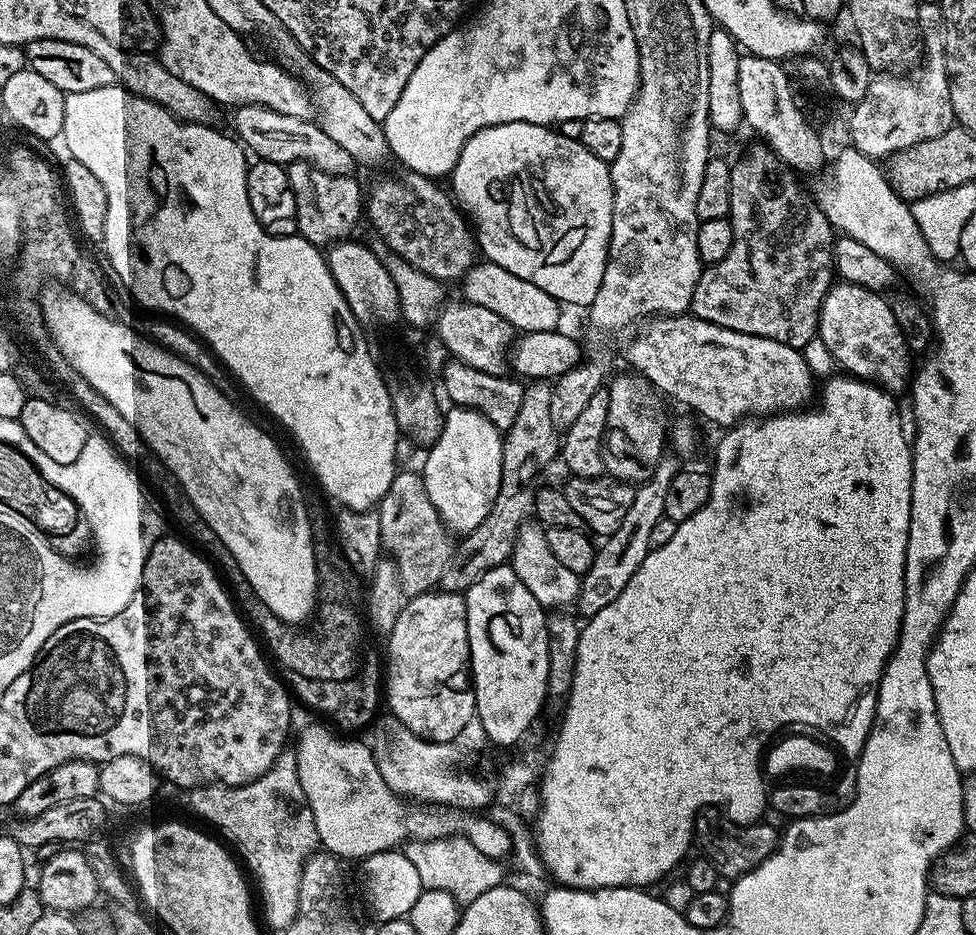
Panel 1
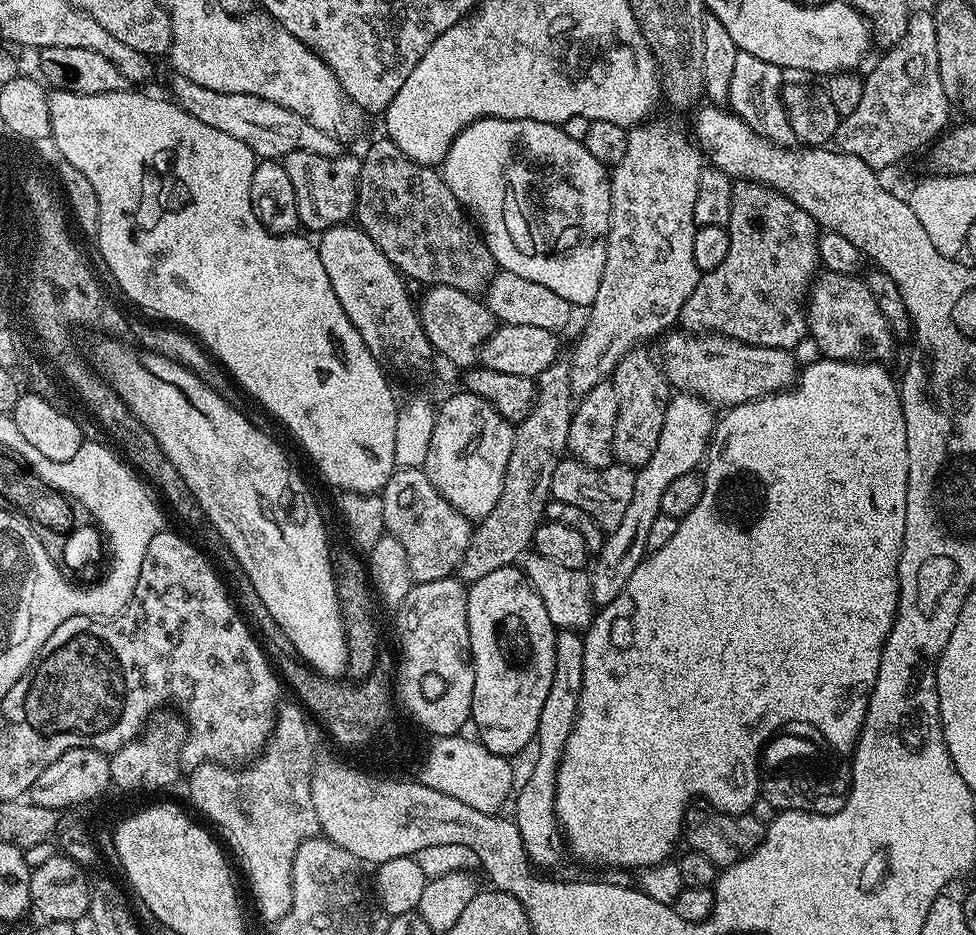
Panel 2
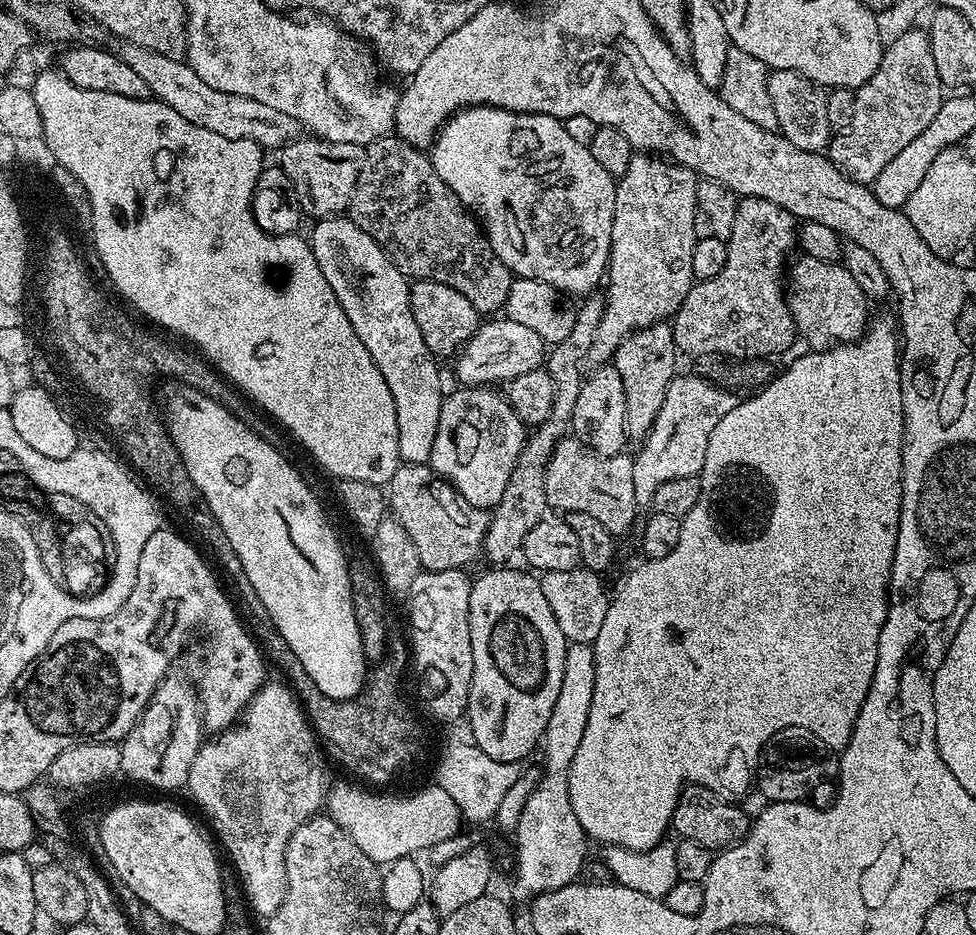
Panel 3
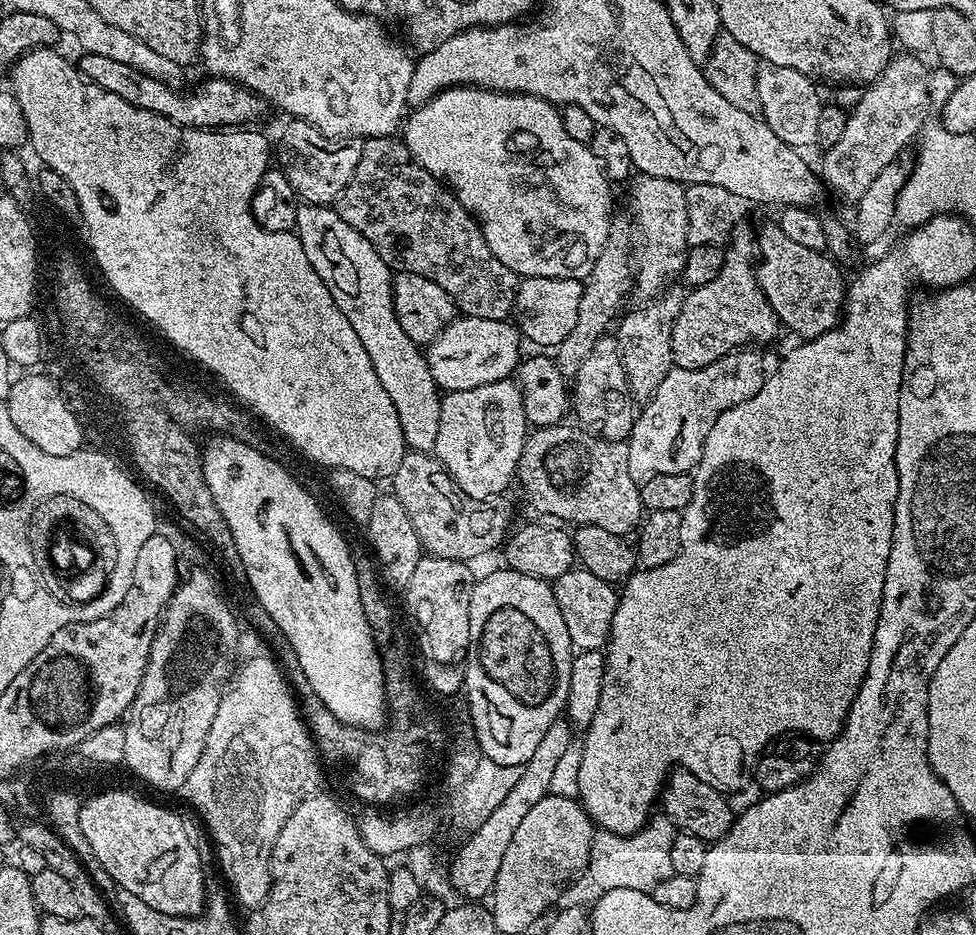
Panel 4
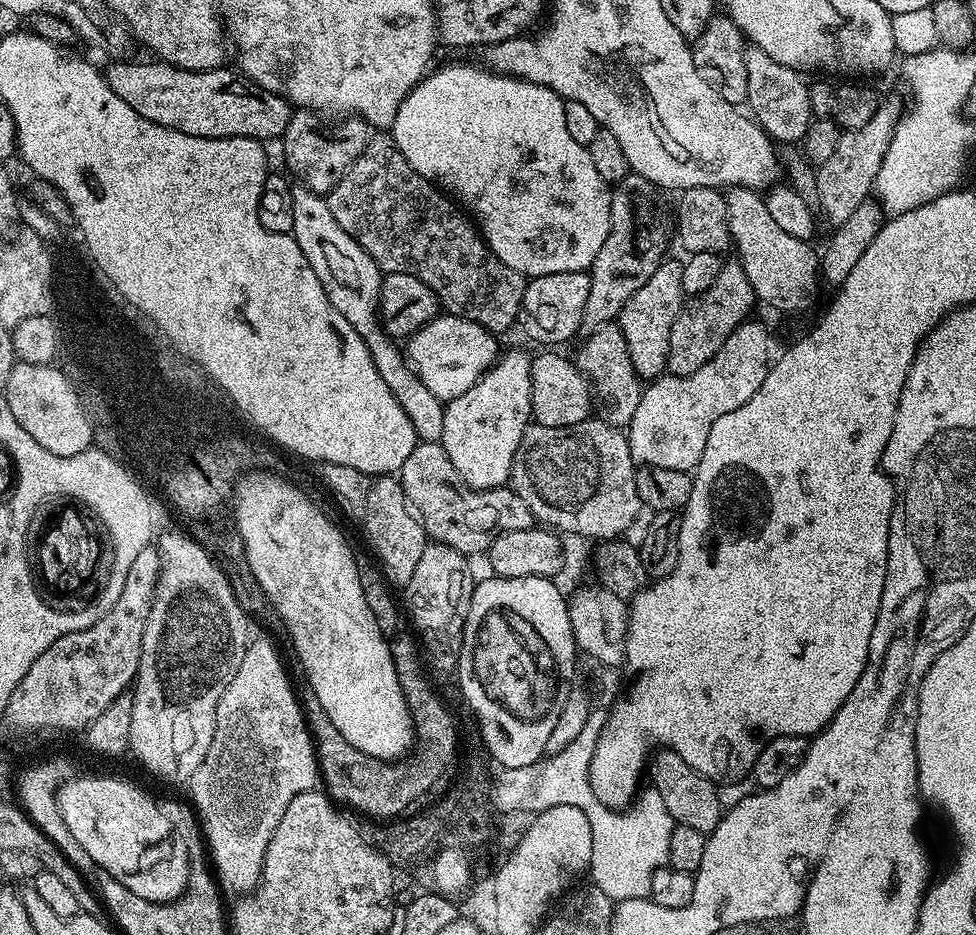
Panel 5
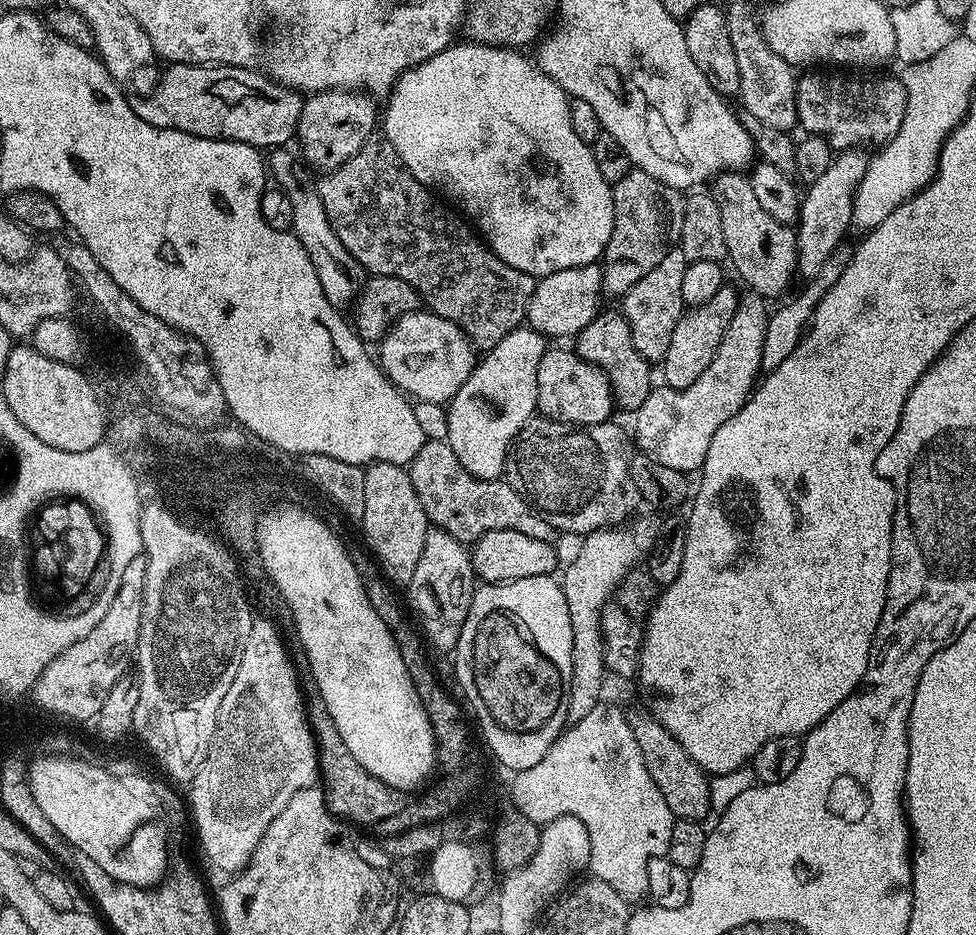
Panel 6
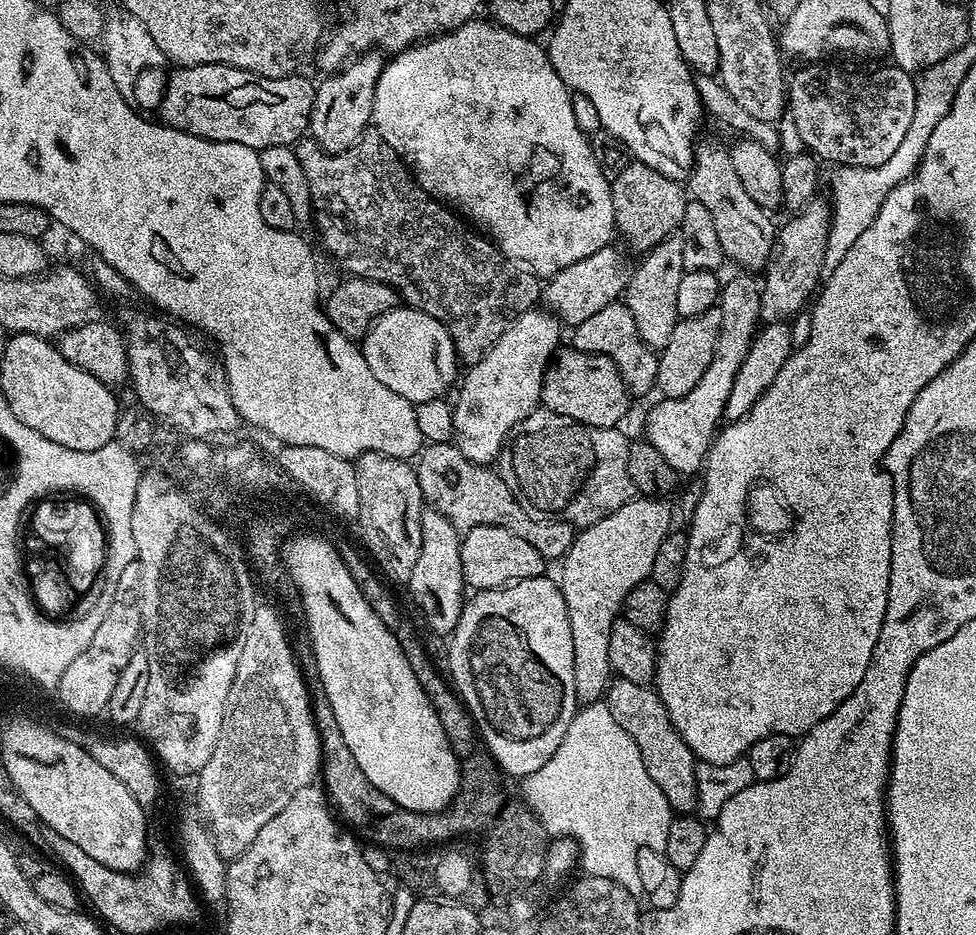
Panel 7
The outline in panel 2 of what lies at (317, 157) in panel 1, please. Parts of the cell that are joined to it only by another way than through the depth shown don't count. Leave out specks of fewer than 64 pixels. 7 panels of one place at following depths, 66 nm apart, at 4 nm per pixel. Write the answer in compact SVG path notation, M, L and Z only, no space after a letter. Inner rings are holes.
M173 75L171 79L171 99L182 110L186 110L186 114L198 118L198 122L206 122L206 126L214 126L214 130L222 130L238 138L238 142L246 142L246 146L250 146L252 153L260 160L280 160L298 150L323 156L341 155L341 141L332 133L318 130L318 126L310 126L306 118L266 98L258 98L254 94L226 94L218 90L206 90L206 86L198 86L198 82L190 82L190 78L185 76Z

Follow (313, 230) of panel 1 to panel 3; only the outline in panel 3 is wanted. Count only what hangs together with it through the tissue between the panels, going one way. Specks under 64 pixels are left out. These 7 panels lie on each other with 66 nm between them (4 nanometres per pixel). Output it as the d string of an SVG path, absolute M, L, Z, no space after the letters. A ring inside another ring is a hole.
M319 138L304 139L289 140L278 152L278 167L294 185L294 194L298 194L301 213L305 217L312 216L311 218L327 218L347 213L358 174L362 170L365 145L330 142Z

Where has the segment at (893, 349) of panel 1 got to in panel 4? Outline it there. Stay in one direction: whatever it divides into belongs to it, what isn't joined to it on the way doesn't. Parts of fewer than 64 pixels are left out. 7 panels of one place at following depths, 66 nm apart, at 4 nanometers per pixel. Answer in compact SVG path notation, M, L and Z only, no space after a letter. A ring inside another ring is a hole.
M772 222L758 232L756 277L765 298L783 327L797 331L805 340L816 340L840 323L846 312L845 273L831 256L809 250L782 234L779 223Z

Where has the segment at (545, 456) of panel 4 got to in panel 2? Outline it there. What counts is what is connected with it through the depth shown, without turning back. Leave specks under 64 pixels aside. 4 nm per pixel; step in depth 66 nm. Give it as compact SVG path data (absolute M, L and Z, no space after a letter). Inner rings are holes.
M564 458L554 470L551 499L578 506L578 510L586 510L596 524L611 530L622 522L622 514L626 514L626 506L630 506L635 481L636 472L619 462L613 462L608 468L591 468L578 459Z

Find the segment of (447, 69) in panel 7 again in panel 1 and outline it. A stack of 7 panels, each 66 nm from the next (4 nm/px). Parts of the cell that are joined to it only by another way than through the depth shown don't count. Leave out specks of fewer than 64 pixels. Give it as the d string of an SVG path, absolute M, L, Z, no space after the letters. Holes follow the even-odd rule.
M506 122L470 137L462 146L451 180L451 195L474 225L474 240L485 261L526 278L526 282L534 282L561 305L577 304L584 310L594 302L608 265L608 243L612 237L614 190L609 161L594 158L579 140L566 138L555 127Z

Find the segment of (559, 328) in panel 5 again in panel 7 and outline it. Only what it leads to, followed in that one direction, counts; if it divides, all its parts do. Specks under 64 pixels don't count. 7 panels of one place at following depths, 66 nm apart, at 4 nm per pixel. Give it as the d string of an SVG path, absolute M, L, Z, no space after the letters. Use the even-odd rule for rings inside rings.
M609 246L590 254L590 258L582 262L574 262L574 266L566 266L566 270L551 277L543 285L542 304L557 320L575 326L586 322L586 318L591 318L598 310L602 310L602 306L617 303L628 287L629 277L630 264L628 268L623 254L616 246Z

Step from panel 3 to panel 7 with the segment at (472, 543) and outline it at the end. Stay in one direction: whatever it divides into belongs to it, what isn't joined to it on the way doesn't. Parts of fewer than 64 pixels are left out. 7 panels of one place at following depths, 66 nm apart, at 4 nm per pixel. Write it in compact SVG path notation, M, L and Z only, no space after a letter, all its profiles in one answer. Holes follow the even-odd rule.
M452 442L428 444L419 453L419 460L420 464L415 465L416 477L418 478L418 486L422 486L425 501L431 502L438 511L446 514L446 518L450 518L450 522L454 522L456 528L467 530L478 526L502 526L506 530L518 534L518 538L526 538L526 542L530 542L530 546L534 546L534 550L538 550L538 554L542 554L545 561L548 562L559 561L570 551L571 544L575 542L578 533L577 529L564 520L537 518L533 515L517 500L516 495L512 493L510 486L506 486L506 482L495 467L470 462L466 458L466 454L462 454L462 450L458 450L455 443Z

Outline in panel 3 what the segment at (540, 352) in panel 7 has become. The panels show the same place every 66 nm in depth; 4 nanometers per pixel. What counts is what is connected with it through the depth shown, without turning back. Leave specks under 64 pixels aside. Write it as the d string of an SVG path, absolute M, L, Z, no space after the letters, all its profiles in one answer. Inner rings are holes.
M488 386L457 389L444 396L440 407L430 467L455 488L463 503L491 510L502 498L518 454L524 449L526 426L499 391Z

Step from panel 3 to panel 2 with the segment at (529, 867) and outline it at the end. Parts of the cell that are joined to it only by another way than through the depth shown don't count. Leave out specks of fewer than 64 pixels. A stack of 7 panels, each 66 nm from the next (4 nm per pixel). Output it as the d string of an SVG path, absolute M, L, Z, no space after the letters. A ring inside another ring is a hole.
M557 631L554 642L554 682L550 682L550 694L546 694L546 703L542 706L542 714L538 718L534 744L536 761L532 764L532 773L525 778L521 788L519 785L514 796L514 819L518 834L522 834L524 855L537 869L552 868L566 856L566 841L561 833L560 823L556 821L556 775L560 759L566 750L566 742L574 730L576 711L582 694L583 658L583 635L578 632Z

